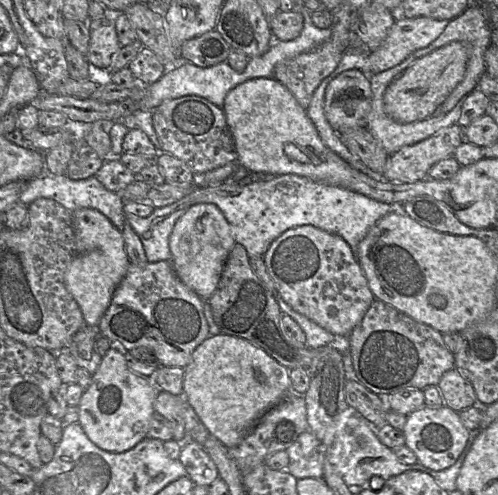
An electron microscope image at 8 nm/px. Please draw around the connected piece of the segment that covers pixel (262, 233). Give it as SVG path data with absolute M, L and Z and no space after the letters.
M249 174L233 184L221 183L216 186L226 190L224 195L203 194L210 199L193 204L215 204L228 221L234 241L246 249L249 258L263 258L272 242L281 234L303 225L311 225L342 237L357 257L360 242L383 216L392 211L405 213L402 203L390 205L303 176L283 174L271 177L269 180L258 180Z

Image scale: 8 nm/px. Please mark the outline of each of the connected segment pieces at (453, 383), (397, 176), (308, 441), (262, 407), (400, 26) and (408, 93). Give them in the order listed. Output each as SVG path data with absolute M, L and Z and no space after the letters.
M456 367L442 375L438 388L444 405L456 412L461 412L477 404L477 396L472 384Z
M458 124L441 129L436 134L413 145L404 146L391 154L386 162L382 177L397 183L415 183L428 178L430 169L439 161L454 155L459 145L466 140L464 130Z
M311 431L302 432L286 449L289 463L286 471L296 479L323 477L323 444Z
M218 334L193 351L185 368L183 396L208 431L227 448L240 444L260 418L291 389L289 369L246 339Z
M398 16L384 42L369 53L371 73L374 75L388 70L414 51L427 47L442 34L448 22L423 16Z
M457 41L416 60L386 89L383 97L386 115L399 123L411 123L431 117L462 81L468 60L468 46Z

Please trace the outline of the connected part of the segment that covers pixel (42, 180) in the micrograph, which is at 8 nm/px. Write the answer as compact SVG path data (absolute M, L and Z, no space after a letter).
M44 172L39 177L26 181L19 201L28 206L38 198L53 199L70 212L82 208L96 209L104 214L120 231L122 231L125 223L124 201L117 193L107 190L95 176L81 180L72 180L67 175L54 175Z

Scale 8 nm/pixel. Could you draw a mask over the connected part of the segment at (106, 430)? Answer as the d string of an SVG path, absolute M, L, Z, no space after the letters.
M112 345L81 396L77 406L78 423L87 437L102 450L125 452L147 437L157 391L150 379L128 368L125 352Z

